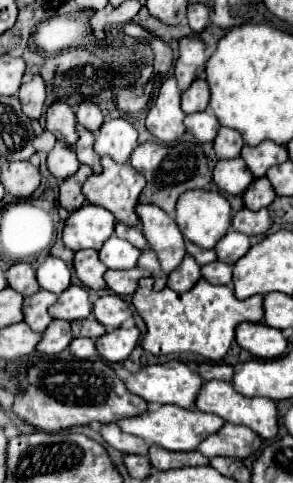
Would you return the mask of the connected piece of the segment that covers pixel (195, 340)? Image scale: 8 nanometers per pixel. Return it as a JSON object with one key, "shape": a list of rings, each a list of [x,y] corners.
{"shape":[[[142,278],[138,284],[132,304],[148,328],[142,348],[154,356],[194,352],[208,360],[222,360],[234,340],[236,326],[242,322],[262,322],[264,316],[262,296],[238,300],[230,286],[214,286],[204,278],[200,278],[188,292],[174,292],[170,288],[154,292],[152,278]]]}

